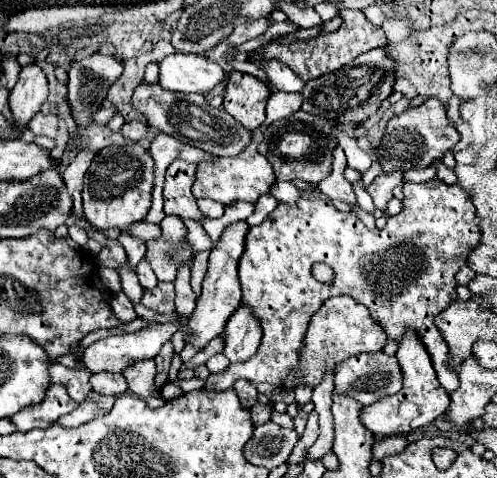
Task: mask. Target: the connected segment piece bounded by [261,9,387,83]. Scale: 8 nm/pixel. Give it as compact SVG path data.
M339 9L339 15L343 19L341 27L333 33L309 39L309 41L291 41L291 43L281 43L277 39L269 41L263 49L261 49L261 59L263 61L271 61L277 59L281 63L285 63L301 81L313 81L319 79L321 75L333 73L337 69L341 69L343 65L351 63L357 55L373 49L373 47L381 47L387 43L385 31L377 25L373 25L363 11L355 11L355 9Z

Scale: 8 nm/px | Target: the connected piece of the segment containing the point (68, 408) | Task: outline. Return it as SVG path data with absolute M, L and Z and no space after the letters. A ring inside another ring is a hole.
M49 385L43 403L39 403L37 407L25 407L25 411L15 413L11 421L17 425L19 431L45 429L51 427L61 415L71 413L77 407L79 403L69 397L63 385Z

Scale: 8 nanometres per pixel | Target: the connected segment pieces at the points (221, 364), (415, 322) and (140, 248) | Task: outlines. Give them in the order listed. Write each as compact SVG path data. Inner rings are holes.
M213 355L205 365L207 365L207 369L211 373L221 373L221 371L225 371L229 367L229 361L227 361L225 355Z
M439 179L425 183L406 182L403 184L403 192L403 211L389 217L383 231L367 229L355 213L337 211L331 199L323 195L317 185L311 193L299 191L299 201L295 205L279 203L261 225L249 229L245 253L239 261L239 279L243 303L251 305L257 319L261 321L263 339L259 351L253 357L253 375L227 375L231 379L229 383L235 383L237 379L247 379L251 383L283 385L287 375L295 369L295 365L299 365L299 351L303 347L303 337L313 313L323 305L325 299L333 295L351 295L355 301L369 307L371 315L375 315L377 323L383 325L383 329L387 331L387 337L401 341L405 327L415 329L427 351L431 353L433 367L439 375L439 383L443 385L443 389L451 393L455 391L455 387L459 387L459 373L457 369L447 367L447 345L443 345L443 339L433 319L457 299L455 273L467 263L467 255L481 241L475 207L459 185L445 185ZM317 261L327 263L335 271L333 285L323 285L313 279L311 265Z
M121 233L119 243L125 247L125 251L127 251L129 259L131 259L131 267L137 267L137 263L145 255L145 243L139 241L139 239L133 239L129 233Z

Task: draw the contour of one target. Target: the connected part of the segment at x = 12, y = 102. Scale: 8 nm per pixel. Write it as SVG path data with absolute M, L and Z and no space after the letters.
M35 63L23 67L19 81L9 95L9 107L13 113L13 121L21 135L25 133L27 123L33 119L33 115L45 103L47 93L49 93L49 89L47 89L47 77L45 77L43 69L37 67Z

